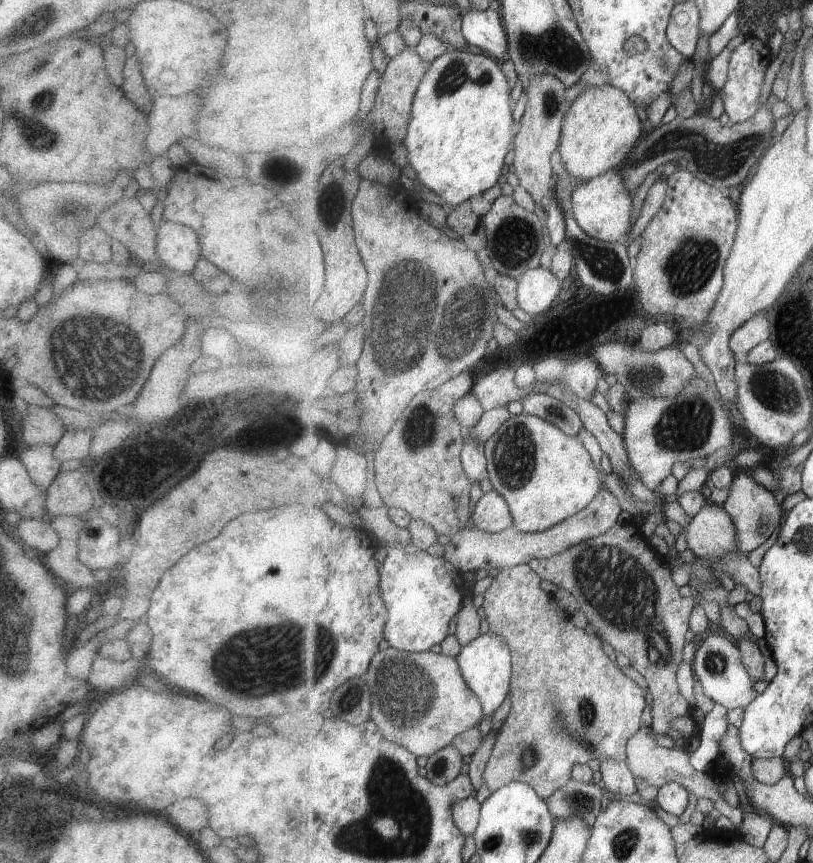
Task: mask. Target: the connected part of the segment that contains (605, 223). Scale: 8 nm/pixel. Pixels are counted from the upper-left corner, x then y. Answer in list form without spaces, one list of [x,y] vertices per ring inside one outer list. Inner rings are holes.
[[[611,170],[599,177],[583,181],[572,196],[574,215],[581,228],[596,239],[617,243],[631,232],[634,194],[627,188],[623,175]]]

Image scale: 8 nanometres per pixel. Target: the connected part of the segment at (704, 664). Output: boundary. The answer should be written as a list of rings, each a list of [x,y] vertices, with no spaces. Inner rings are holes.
[[[710,633],[700,643],[692,661],[693,675],[703,683],[704,691],[709,698],[721,704],[727,710],[749,706],[755,700],[761,687],[753,680],[737,642],[731,642],[727,636]]]

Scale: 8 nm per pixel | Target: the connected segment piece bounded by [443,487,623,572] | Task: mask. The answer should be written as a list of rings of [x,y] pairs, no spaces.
[[[602,488],[600,493],[581,512],[566,518],[563,522],[544,531],[536,533],[523,532],[515,525],[500,533],[489,533],[475,526],[472,530],[462,528],[452,536],[449,545],[445,545],[444,557],[449,559],[459,570],[491,570],[491,568],[508,569],[535,559],[548,559],[557,553],[565,552],[580,542],[598,537],[609,532],[617,518],[621,516],[621,500]]]

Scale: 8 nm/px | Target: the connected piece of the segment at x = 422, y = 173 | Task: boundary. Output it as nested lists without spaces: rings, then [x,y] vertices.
[[[459,49],[448,50],[442,54],[420,84],[413,101],[412,120],[408,124],[409,136],[406,136],[403,146],[408,153],[408,162],[423,180],[423,186],[429,187],[445,202],[445,209],[457,206],[485,190],[493,188],[505,166],[505,158],[515,150],[513,133],[513,107],[511,107],[511,88],[507,74],[501,68],[501,61],[491,55],[473,54]]]

